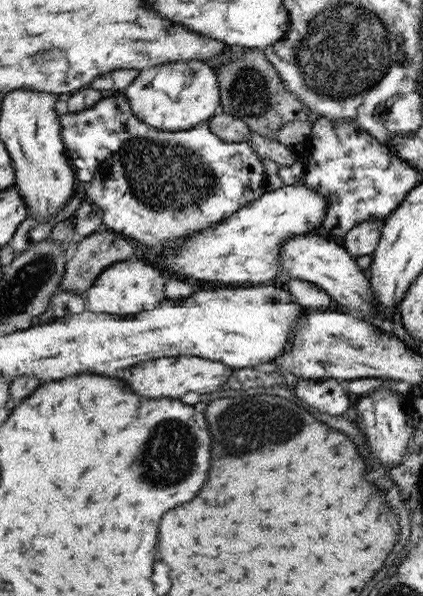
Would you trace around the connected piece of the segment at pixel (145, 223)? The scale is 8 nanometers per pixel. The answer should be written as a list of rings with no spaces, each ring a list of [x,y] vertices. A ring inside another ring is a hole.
[[[122,96],[103,98],[95,106],[81,112],[68,112],[65,109],[61,114],[61,124],[62,139],[65,140],[66,153],[69,155],[70,162],[73,163],[74,170],[77,171],[80,191],[84,198],[90,200],[94,206],[100,206],[104,228],[132,237],[147,247],[154,248],[154,250],[178,249],[182,245],[184,237],[192,235],[198,229],[213,228],[222,220],[236,214],[244,205],[257,201],[264,194],[264,178],[266,176],[264,176],[262,162],[258,162],[259,155],[254,154],[254,150],[248,144],[224,144],[224,140],[214,134],[207,124],[176,132],[166,132],[148,127],[133,114],[132,104]]]

